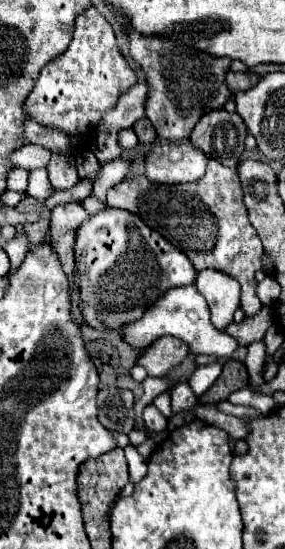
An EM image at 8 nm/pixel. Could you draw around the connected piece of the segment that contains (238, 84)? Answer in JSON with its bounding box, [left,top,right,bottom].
[228,72,260,92]

